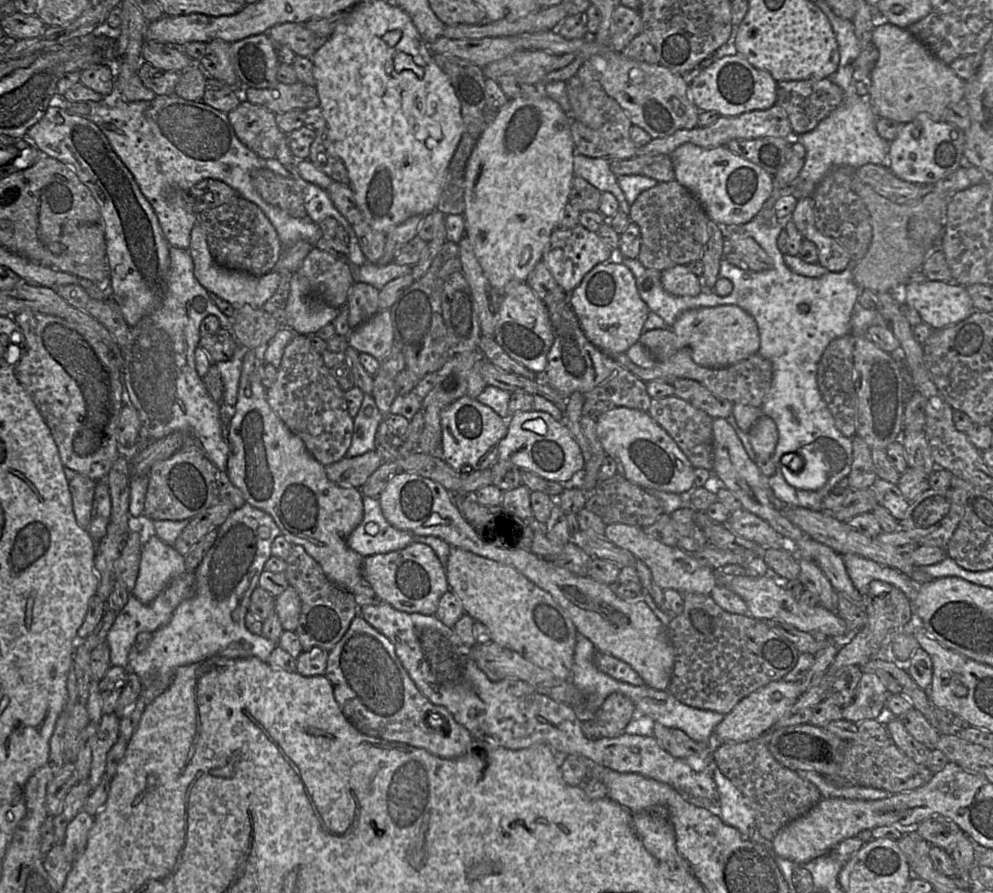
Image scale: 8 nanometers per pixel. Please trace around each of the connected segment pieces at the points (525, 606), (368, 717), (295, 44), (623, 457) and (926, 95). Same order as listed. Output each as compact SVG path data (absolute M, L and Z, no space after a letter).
M450 547L445 571L449 590L459 598L466 614L487 627L491 641L516 651L559 679L571 680L578 632L550 593L512 566L457 547Z
M359 614L351 621L341 640L328 652L325 676L333 686L335 700L344 716L366 735L423 748L445 759L462 756L474 739L444 706L433 704L421 693L398 659L394 645Z
M299 23L278 24L267 30L267 34L275 44L289 46L296 55L312 59L314 53L327 41Z
M615 407L596 419L598 438L617 465L617 472L643 489L681 494L694 487L694 467L669 434L641 410Z
M874 11L874 30L872 44L879 51L879 57L870 72L870 88L867 100L877 118L884 117L901 124L913 121L920 113L926 113L934 121L942 120L943 112L950 104L964 99L965 81L945 63L936 58L932 52L907 29L902 29L886 20Z

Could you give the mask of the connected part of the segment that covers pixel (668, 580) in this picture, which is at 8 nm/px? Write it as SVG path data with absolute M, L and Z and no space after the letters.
M613 523L605 526L604 536L620 548L630 551L651 571L654 581L663 590L674 589L680 593L699 593L710 595L717 585L714 569L702 565L689 553L677 546L668 546L644 533L643 528L634 525Z

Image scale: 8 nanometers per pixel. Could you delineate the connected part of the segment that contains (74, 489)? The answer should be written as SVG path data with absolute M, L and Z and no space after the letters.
M80 473L69 482L69 490L77 523L87 531L91 522L95 487L95 480Z

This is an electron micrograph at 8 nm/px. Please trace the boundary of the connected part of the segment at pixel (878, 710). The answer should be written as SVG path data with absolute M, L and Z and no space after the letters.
M862 673L851 701L842 708L842 718L848 721L876 720L881 716L889 693L879 677Z

